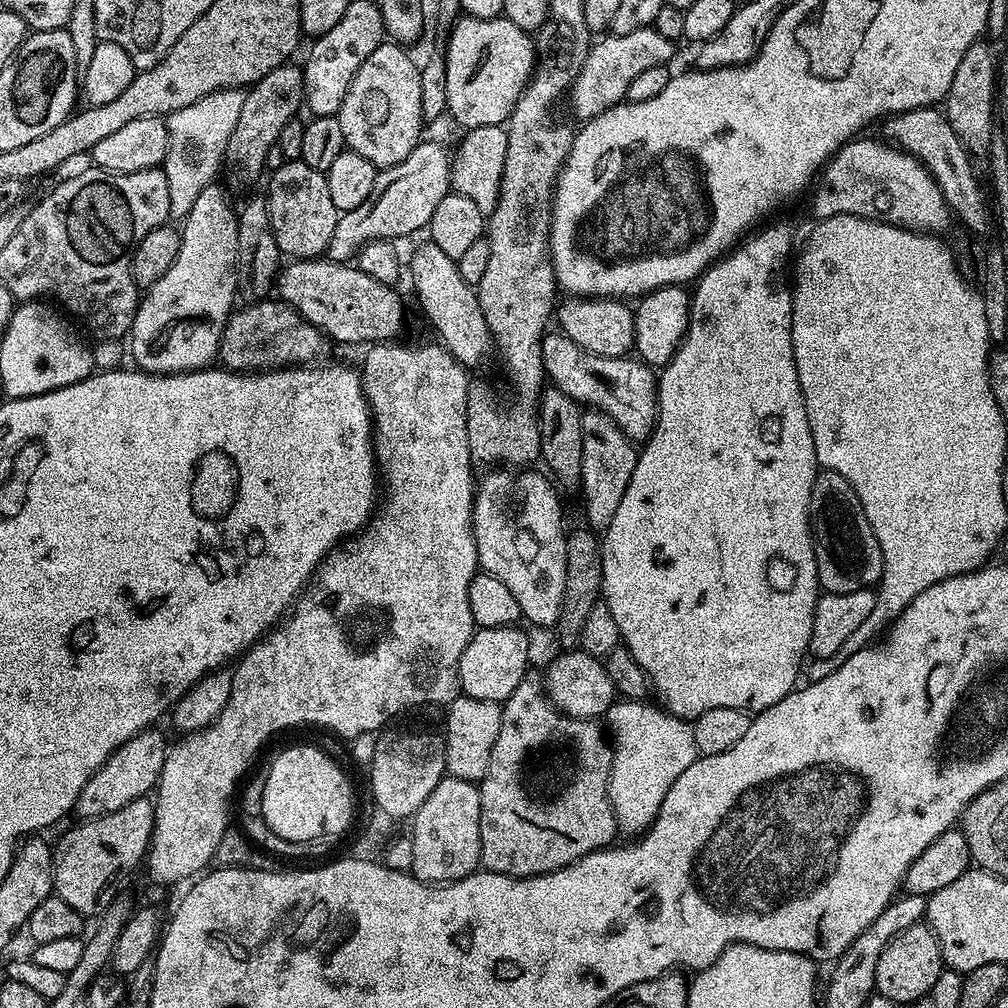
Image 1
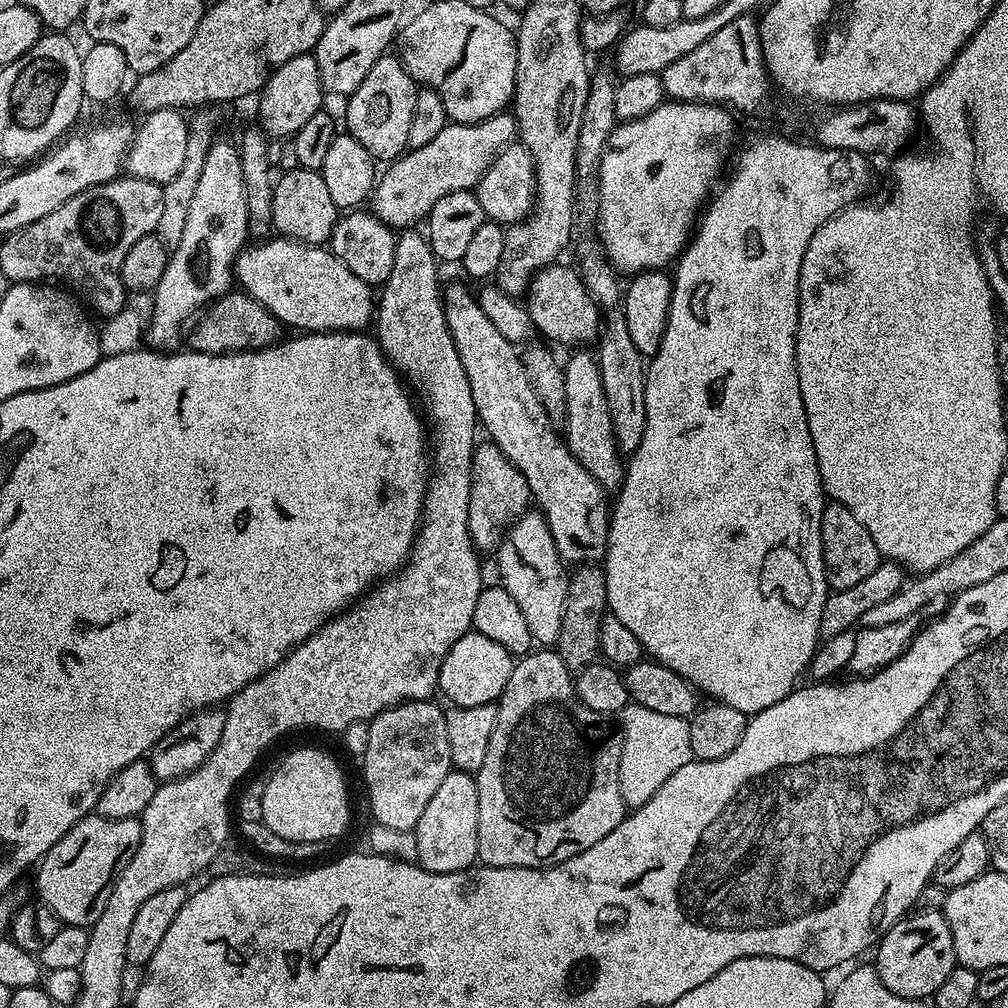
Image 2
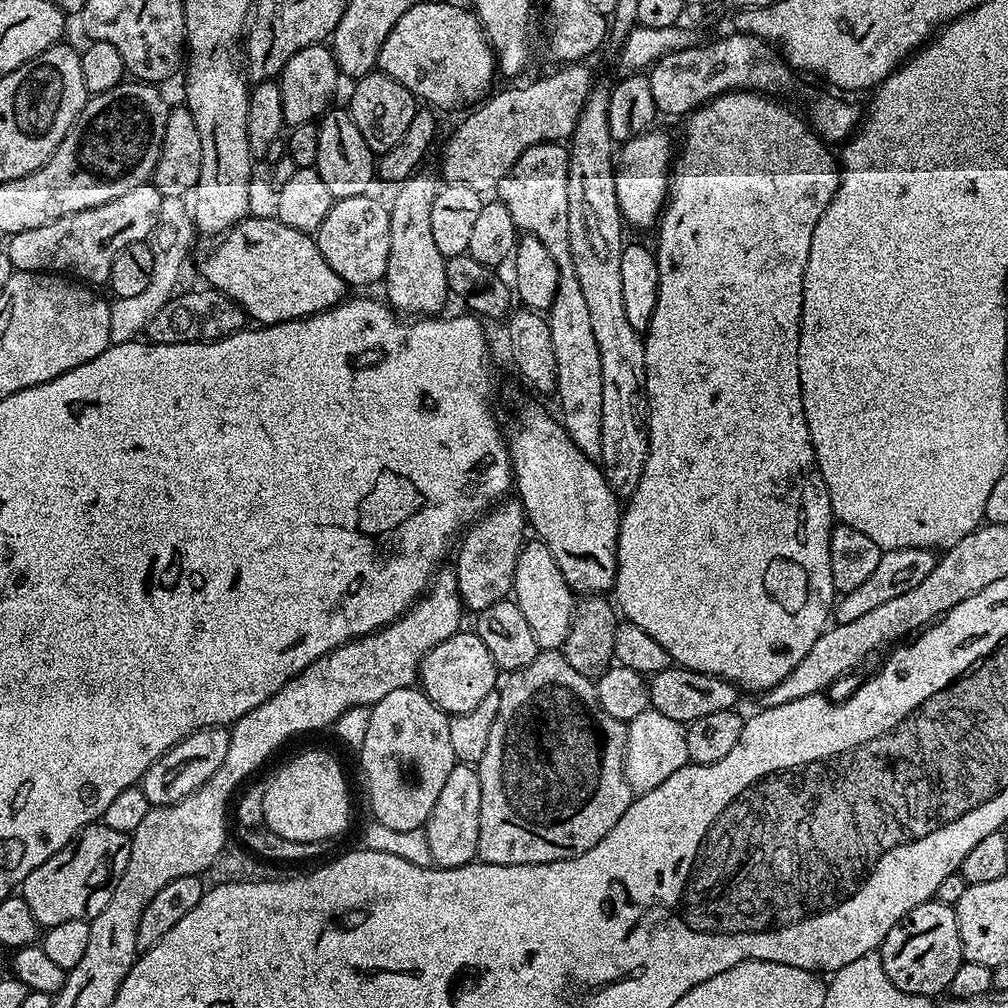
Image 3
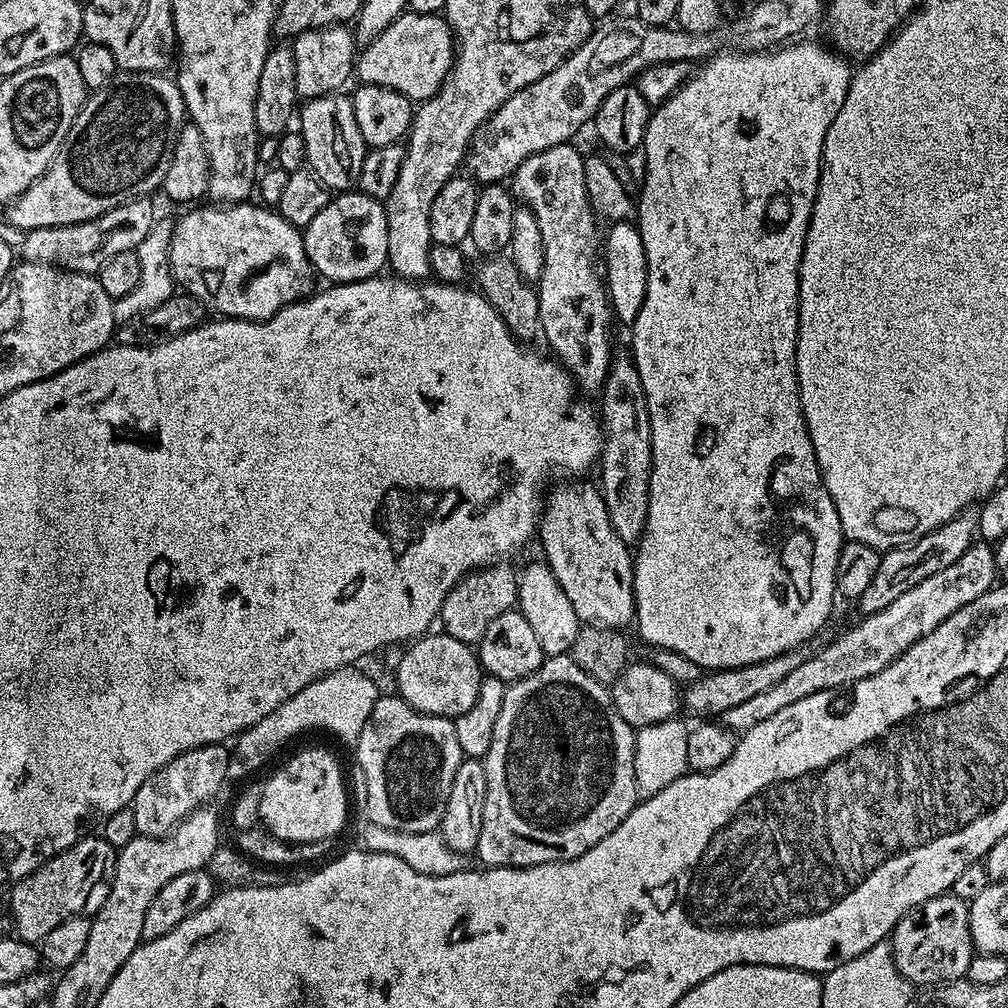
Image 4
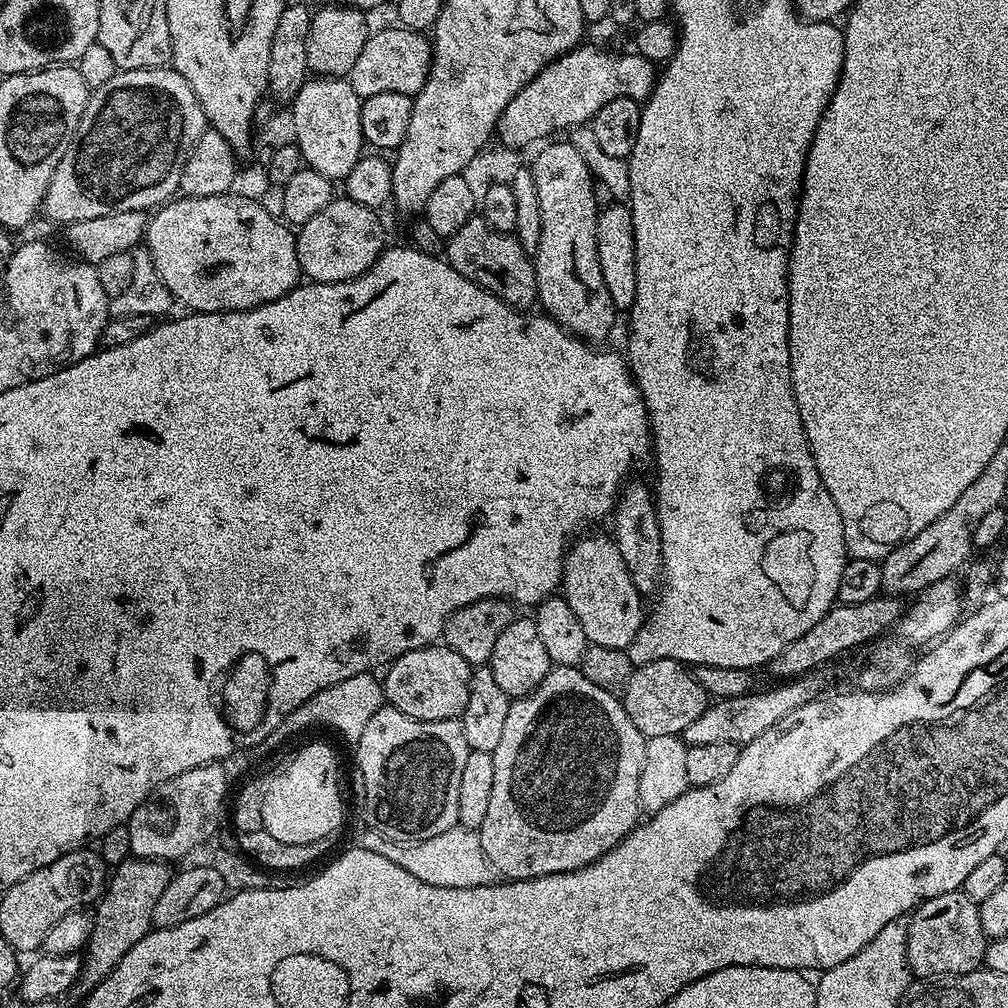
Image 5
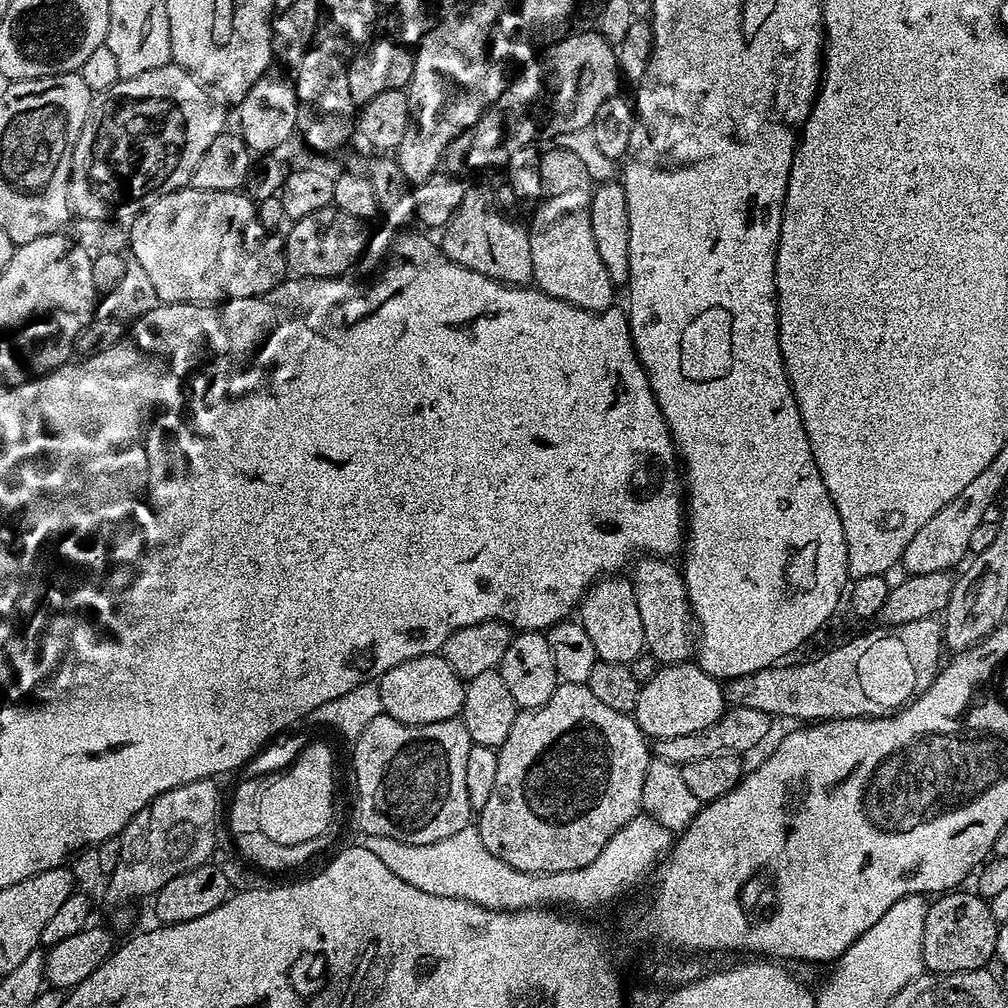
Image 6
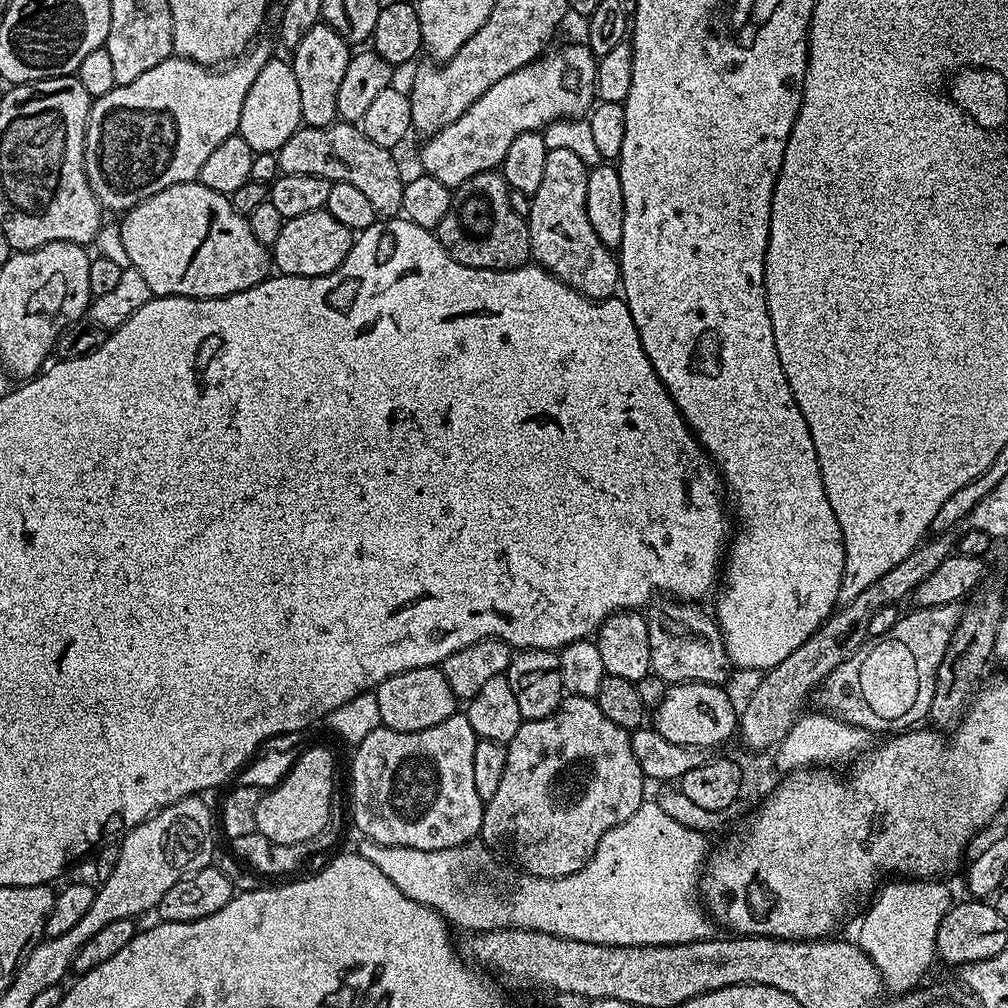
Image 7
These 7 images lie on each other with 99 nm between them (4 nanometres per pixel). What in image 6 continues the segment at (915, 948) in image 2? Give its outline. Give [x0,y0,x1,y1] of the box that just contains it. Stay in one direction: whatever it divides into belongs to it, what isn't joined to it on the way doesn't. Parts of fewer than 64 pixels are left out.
[922,891,998,973]

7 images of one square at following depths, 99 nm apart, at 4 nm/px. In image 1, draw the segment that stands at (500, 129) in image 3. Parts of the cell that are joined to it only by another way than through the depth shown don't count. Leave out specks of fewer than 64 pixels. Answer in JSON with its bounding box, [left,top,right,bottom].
[327,139,452,262]

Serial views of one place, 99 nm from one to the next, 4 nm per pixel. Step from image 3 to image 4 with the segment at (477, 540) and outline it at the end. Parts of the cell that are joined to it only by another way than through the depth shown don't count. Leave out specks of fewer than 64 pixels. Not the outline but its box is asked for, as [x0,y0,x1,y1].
[438,562,518,645]

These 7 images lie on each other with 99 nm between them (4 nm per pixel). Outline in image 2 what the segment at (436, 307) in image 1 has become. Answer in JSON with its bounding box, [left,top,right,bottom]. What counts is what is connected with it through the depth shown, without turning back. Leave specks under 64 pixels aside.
[442,284,610,566]

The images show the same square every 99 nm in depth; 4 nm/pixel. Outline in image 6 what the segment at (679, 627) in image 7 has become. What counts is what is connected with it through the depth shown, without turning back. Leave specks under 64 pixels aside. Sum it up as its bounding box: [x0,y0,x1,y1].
[630,555,694,665]

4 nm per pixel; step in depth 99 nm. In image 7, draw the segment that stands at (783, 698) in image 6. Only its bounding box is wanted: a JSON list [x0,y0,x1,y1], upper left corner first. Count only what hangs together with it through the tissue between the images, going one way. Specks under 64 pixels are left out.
[814,604,960,734]

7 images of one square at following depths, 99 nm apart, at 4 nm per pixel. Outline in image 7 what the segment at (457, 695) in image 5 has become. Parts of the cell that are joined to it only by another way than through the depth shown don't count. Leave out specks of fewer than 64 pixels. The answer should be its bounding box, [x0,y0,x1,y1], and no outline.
[374,666,458,732]

